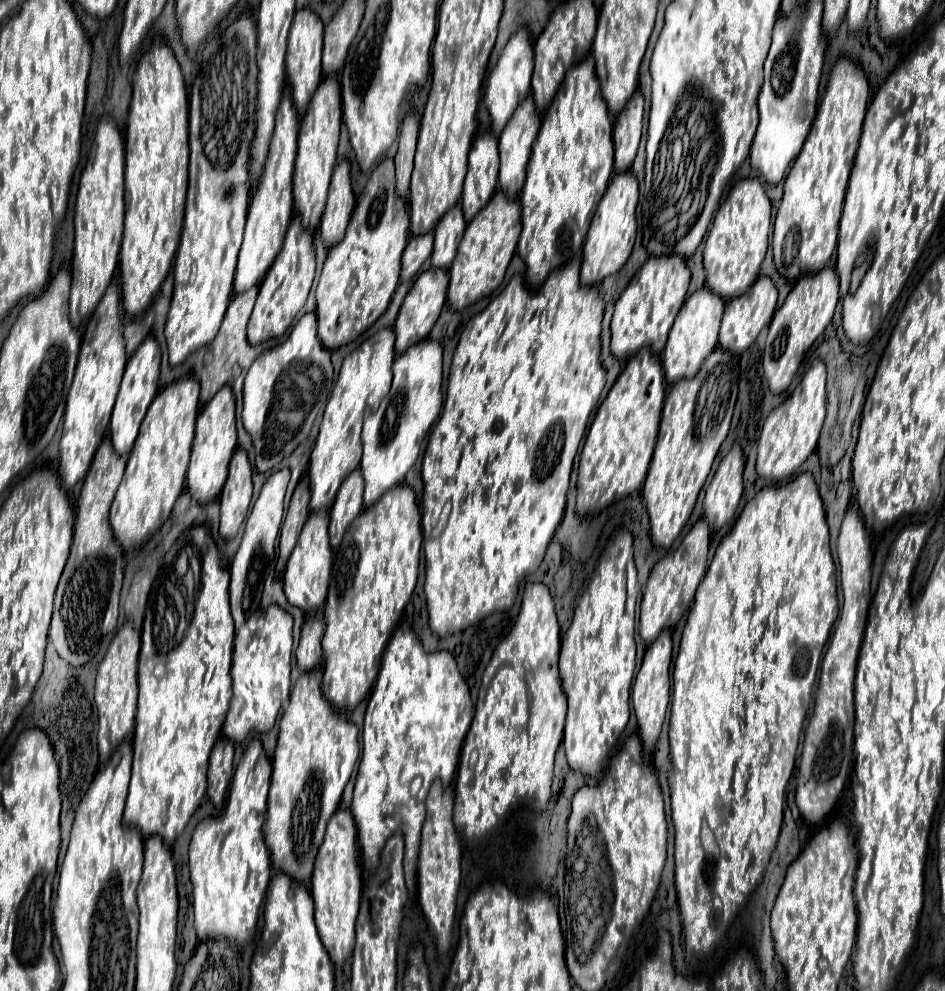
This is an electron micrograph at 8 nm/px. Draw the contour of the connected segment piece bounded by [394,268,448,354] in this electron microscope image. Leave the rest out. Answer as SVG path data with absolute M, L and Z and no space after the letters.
M434 268L434 270L426 270L422 272L414 286L410 288L410 292L406 294L400 314L396 318L394 324L394 332L396 332L396 352L402 354L406 348L410 348L412 344L424 340L428 336L428 332L432 330L432 326L436 324L440 310L446 302L446 288L448 288L448 274L442 268Z

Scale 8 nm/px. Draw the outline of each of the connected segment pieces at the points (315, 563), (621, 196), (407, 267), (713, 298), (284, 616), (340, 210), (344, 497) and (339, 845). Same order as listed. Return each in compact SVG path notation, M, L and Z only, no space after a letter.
M316 510L308 516L302 534L292 550L292 556L284 570L284 594L292 606L298 606L300 610L308 612L314 608L320 608L326 600L328 582L330 582L330 570L332 570L332 550L328 544L328 512Z
M616 174L610 180L604 198L598 204L598 210L586 234L586 242L582 248L582 272L580 272L582 284L588 286L598 284L626 264L636 236L636 216L634 216L636 202L638 202L638 180L630 174Z
M432 232L410 238L410 242L402 254L402 274L400 274L402 282L406 282L418 274L424 260L432 254L432 242L434 242Z
M706 286L692 292L692 296L686 298L670 330L666 348L662 352L662 366L668 384L672 385L682 378L692 378L698 372L700 364L708 358L708 352L712 352L712 348L718 346L718 328L720 328L722 312L724 312L724 300Z
M280 606L254 612L236 632L232 656L232 700L224 720L224 736L242 742L248 732L268 732L276 724L282 702L290 694L292 616Z
M342 158L334 168L326 210L320 220L320 234L326 248L338 244L344 238L344 230L348 226L352 210L354 210L354 192L350 182L350 164L346 158Z
M356 468L340 486L332 512L330 512L330 544L332 548L338 548L342 542L342 536L350 522L362 512L362 488L364 480L360 470Z
M338 806L338 810L332 814L326 826L324 842L314 862L312 890L310 890L314 900L314 910L316 910L318 934L322 938L326 952L330 954L330 960L336 966L342 966L344 960L352 956L354 924L356 924L358 906L360 906L360 888L362 888L362 876L360 876L358 848L356 848L356 826L350 810L344 806Z

